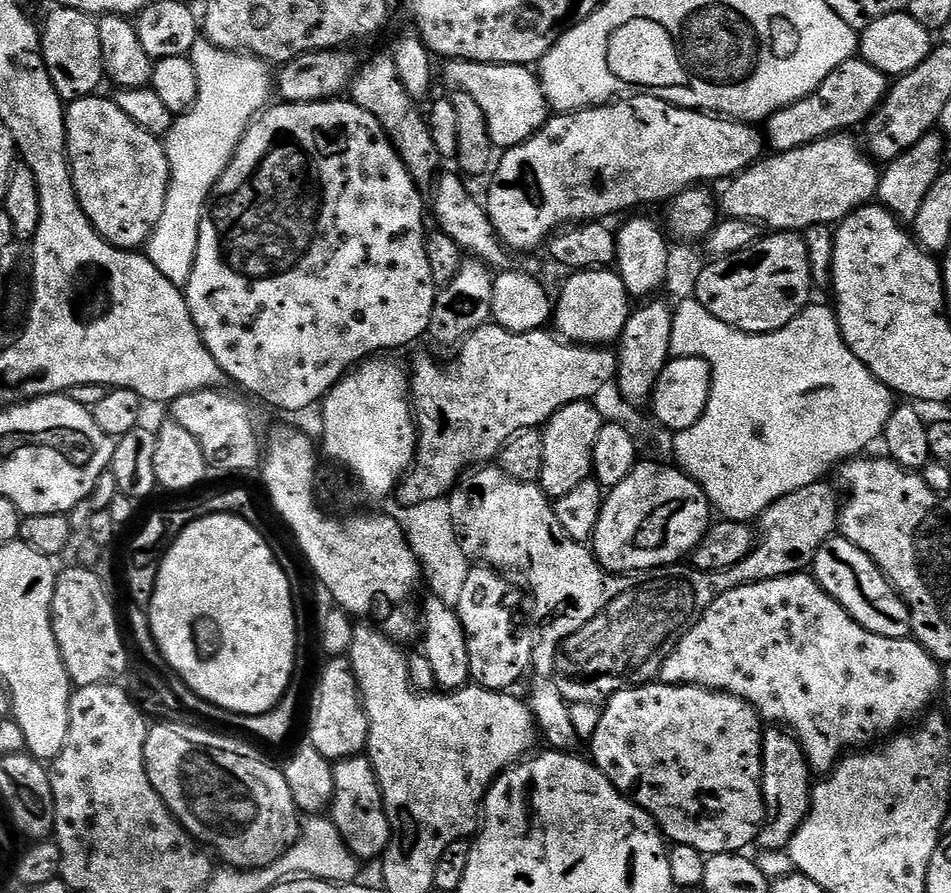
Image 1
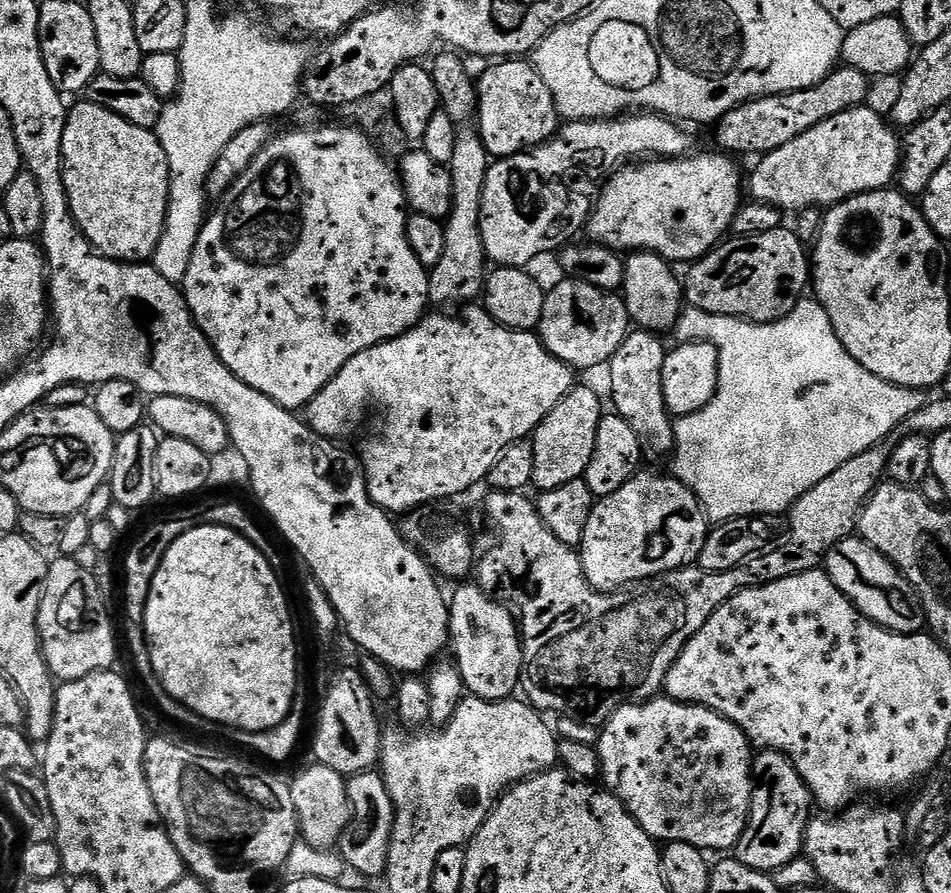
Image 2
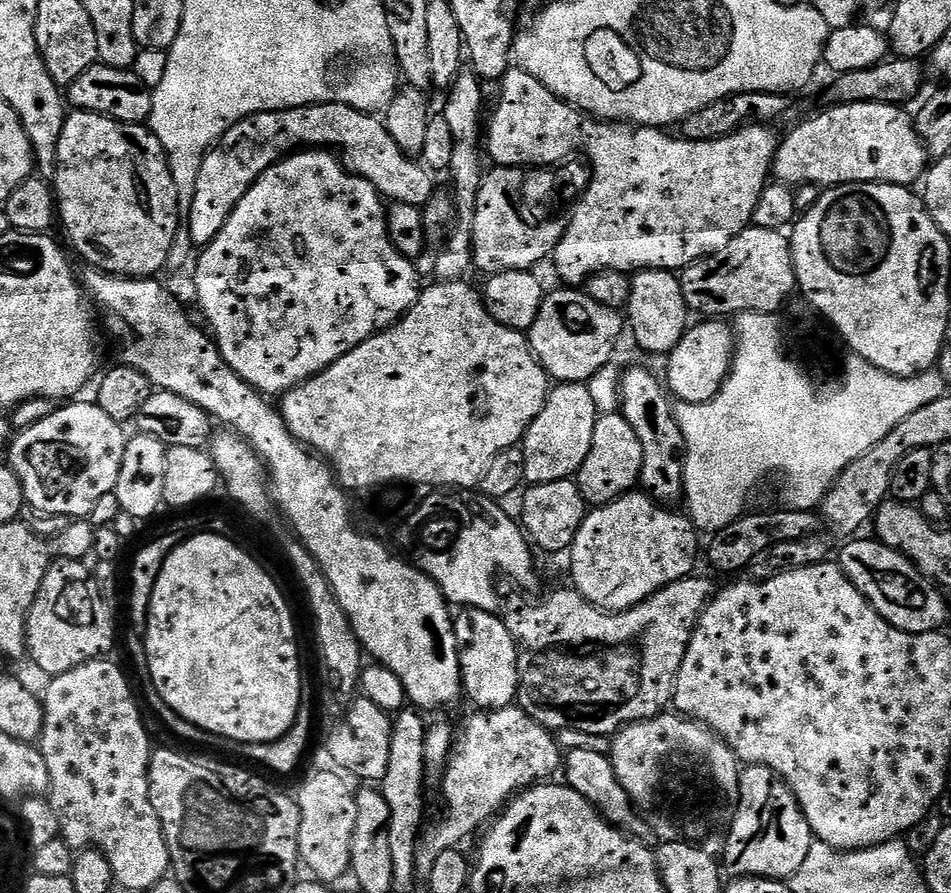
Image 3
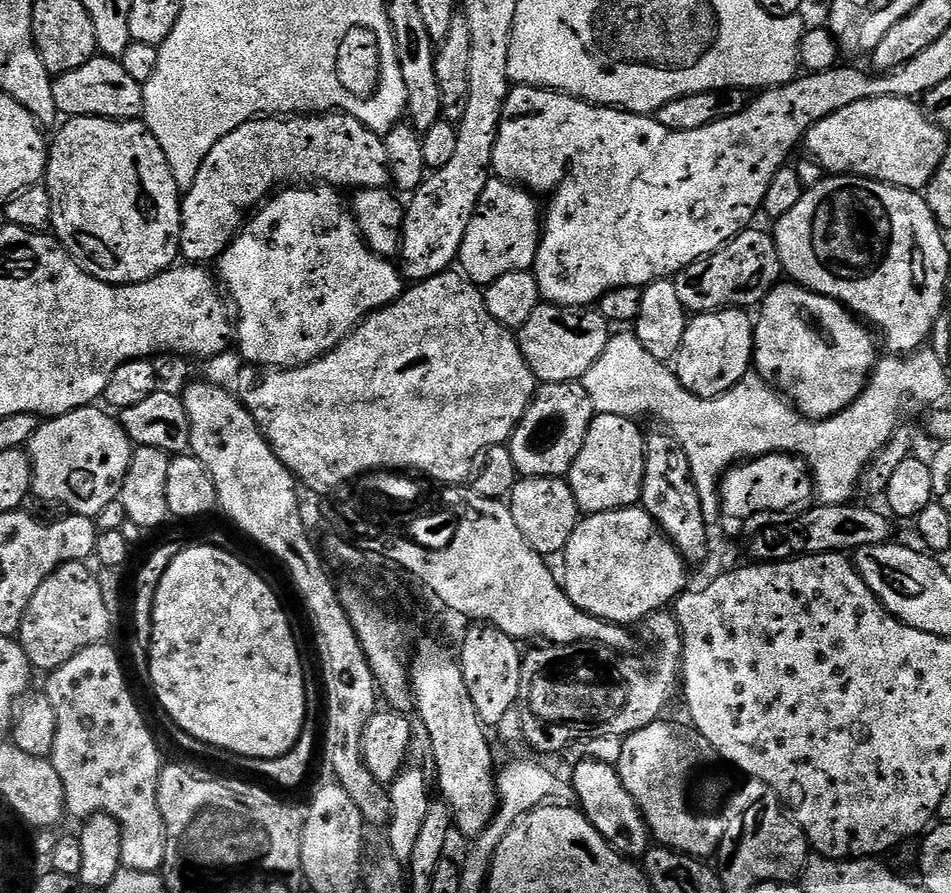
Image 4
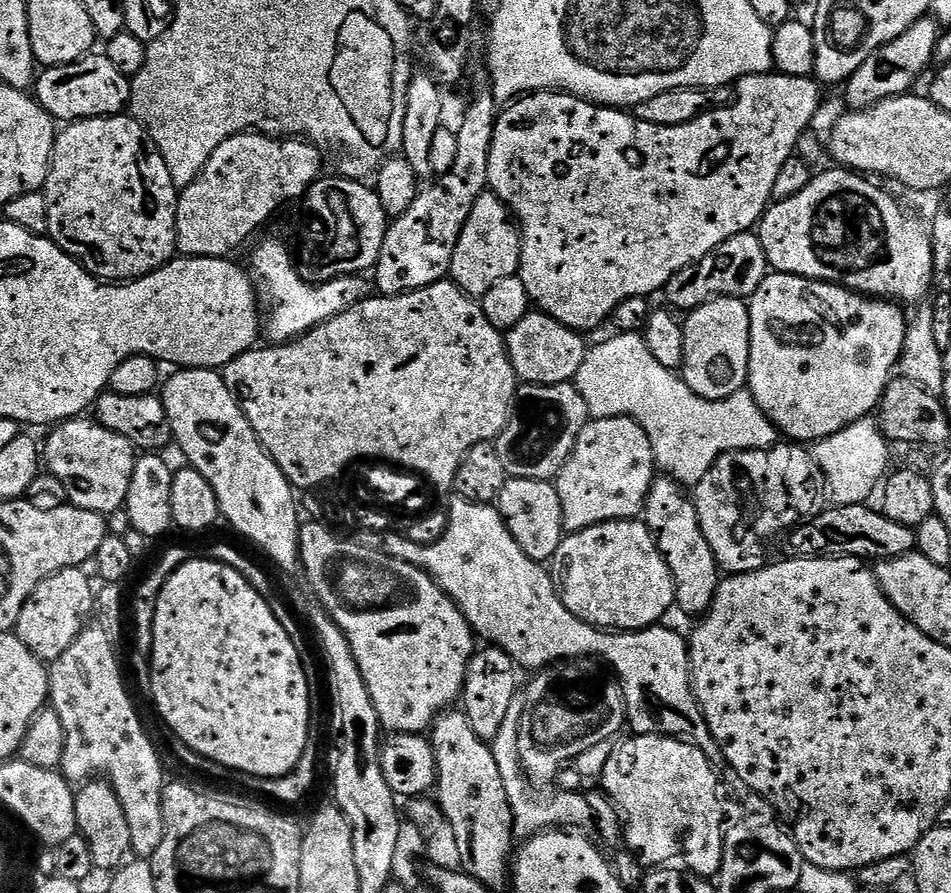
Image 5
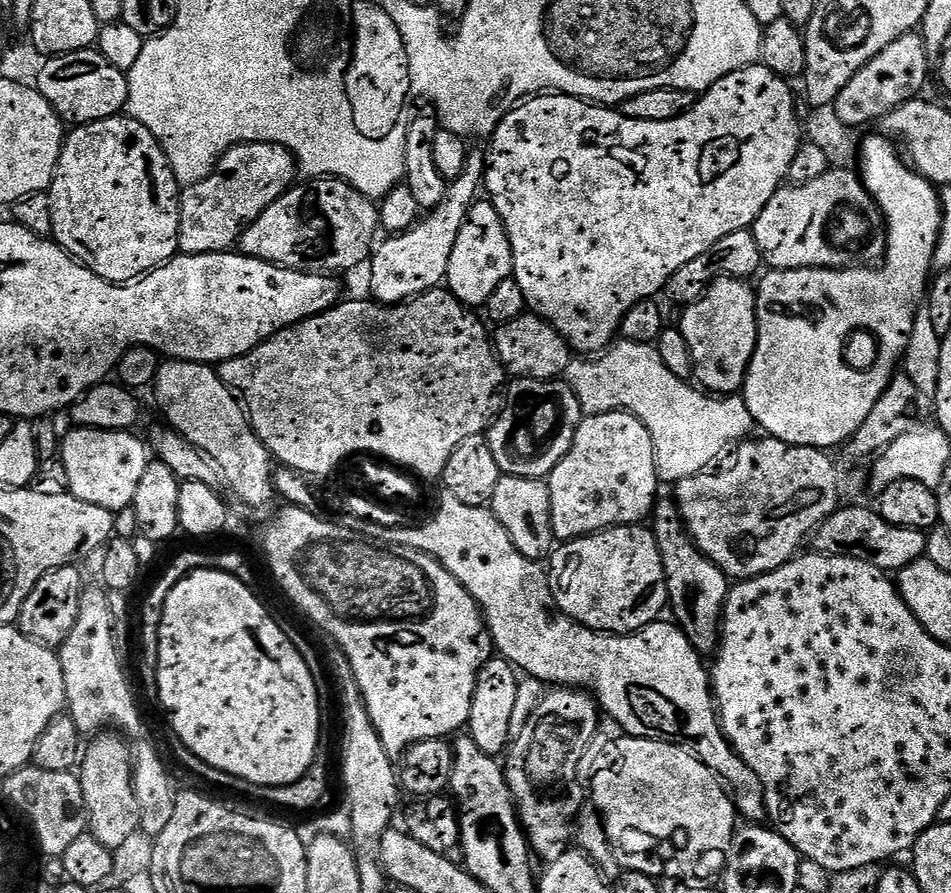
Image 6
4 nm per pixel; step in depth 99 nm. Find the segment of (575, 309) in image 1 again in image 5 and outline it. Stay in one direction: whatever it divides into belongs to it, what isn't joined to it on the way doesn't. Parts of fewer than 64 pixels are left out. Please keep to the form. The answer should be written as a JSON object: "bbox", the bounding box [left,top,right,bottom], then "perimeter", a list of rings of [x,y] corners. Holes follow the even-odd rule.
{"bbox":[506,312,586,384],"perimeter":[[[528,312],[518,326],[506,332],[508,357],[516,371],[517,381],[526,384],[566,384],[575,381],[586,351],[586,343],[580,336],[583,335],[577,329],[566,327],[545,312]]]}

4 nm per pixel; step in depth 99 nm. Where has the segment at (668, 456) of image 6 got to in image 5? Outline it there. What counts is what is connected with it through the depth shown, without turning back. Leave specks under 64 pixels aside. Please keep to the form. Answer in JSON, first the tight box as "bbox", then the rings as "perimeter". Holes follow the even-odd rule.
{"bbox":[574,332,778,486],"perimeter":[[[616,332],[609,340],[587,349],[582,366],[578,366],[578,374],[574,381],[577,390],[588,407],[589,417],[601,420],[611,416],[631,416],[646,430],[656,455],[656,463],[667,475],[675,477],[685,486],[694,486],[716,464],[719,456],[725,452],[735,452],[742,448],[767,448],[778,440],[778,429],[768,419],[761,408],[756,405],[752,393],[741,390],[725,400],[707,400],[687,386],[680,388],[664,388],[660,380],[632,380],[632,351],[636,344],[633,333]]]}

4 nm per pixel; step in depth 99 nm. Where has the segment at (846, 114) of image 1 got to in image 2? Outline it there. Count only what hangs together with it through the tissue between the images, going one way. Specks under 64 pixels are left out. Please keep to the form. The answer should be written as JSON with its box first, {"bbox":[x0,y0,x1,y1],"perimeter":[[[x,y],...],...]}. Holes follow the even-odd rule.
{"bbox":[716,66,870,154],"perimeter":[[[847,66],[837,67],[822,83],[810,86],[806,90],[787,92],[781,96],[759,96],[756,100],[739,104],[721,120],[716,121],[716,140],[721,144],[719,147],[728,154],[773,152],[778,150],[778,146],[786,146],[786,142],[794,142],[798,134],[814,130],[818,122],[826,122],[826,118],[834,118],[834,114],[861,107],[867,101],[864,99],[868,96],[868,84],[870,78],[862,74],[862,70],[854,70]]]}

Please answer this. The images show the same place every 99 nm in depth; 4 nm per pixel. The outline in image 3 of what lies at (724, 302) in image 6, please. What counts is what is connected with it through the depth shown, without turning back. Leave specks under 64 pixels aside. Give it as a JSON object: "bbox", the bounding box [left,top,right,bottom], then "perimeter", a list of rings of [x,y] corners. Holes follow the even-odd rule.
{"bbox":[666,318,736,404],"perimeter":[[[708,318],[700,323],[704,324],[693,323],[682,338],[682,342],[678,342],[678,346],[674,346],[674,350],[666,357],[666,363],[668,363],[666,387],[669,393],[682,404],[705,404],[713,400],[722,390],[724,379],[727,378],[728,371],[732,369],[732,357],[736,355],[736,338],[733,329],[729,325],[727,328],[724,325],[727,323],[723,319]]]}

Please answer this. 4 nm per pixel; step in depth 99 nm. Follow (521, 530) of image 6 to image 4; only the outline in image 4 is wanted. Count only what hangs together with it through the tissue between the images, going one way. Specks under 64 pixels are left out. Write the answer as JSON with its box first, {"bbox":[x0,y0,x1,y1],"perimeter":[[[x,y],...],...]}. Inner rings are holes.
{"bbox":[506,476,582,558],"perimeter":[[[555,476],[517,479],[512,492],[506,497],[506,503],[510,514],[514,514],[518,530],[522,530],[522,538],[526,538],[532,549],[545,558],[559,557],[563,553],[564,547],[570,542],[570,534],[574,534],[582,519],[580,507],[578,502],[574,502],[574,494],[567,479]]]}

